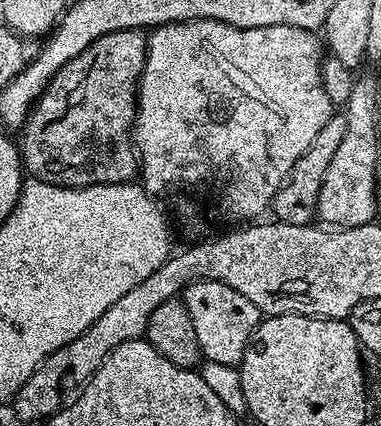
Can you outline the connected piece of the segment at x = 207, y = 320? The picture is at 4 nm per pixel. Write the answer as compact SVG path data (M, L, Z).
M200 280L184 292L184 302L188 309L188 317L192 317L192 325L196 329L196 341L200 341L203 356L221 365L238 367L242 362L246 346L254 335L260 322L260 313L248 297L236 293L236 289L228 289L220 281Z

